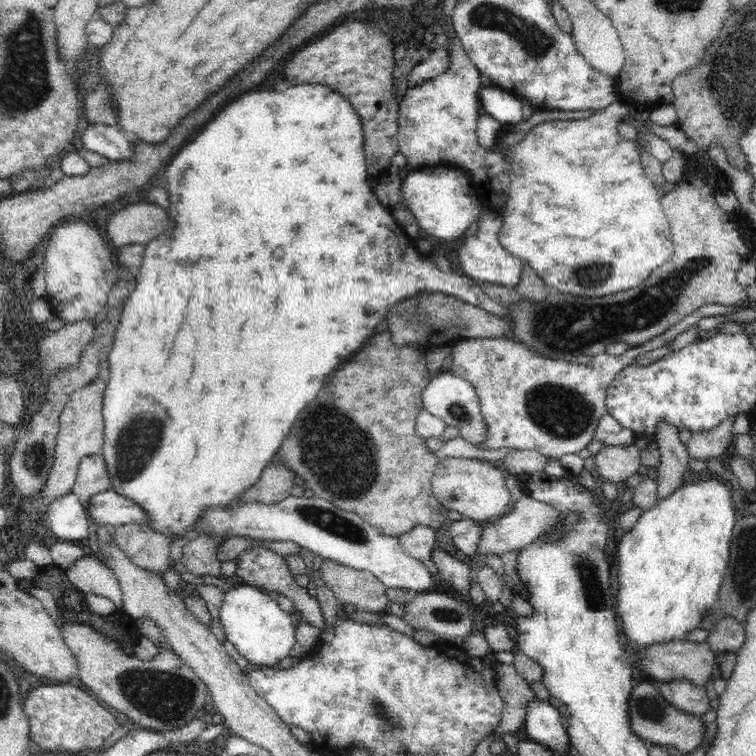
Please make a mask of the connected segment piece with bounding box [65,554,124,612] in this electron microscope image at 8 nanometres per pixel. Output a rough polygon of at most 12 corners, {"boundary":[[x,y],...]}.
{"boundary":[[91,554],[65,569],[83,593],[102,595],[122,612],[122,587],[114,571]]}

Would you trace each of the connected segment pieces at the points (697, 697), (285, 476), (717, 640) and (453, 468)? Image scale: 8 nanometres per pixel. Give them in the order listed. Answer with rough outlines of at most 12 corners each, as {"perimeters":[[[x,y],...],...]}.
{"perimeters":[[[661,683],[658,692],[676,711],[702,717],[710,710],[703,686]],[[281,463],[264,468],[237,504],[272,506],[289,496],[295,475]],[[727,616],[706,642],[717,655],[741,647],[743,622]],[[444,458],[432,490],[479,523],[512,504],[498,464]]]}

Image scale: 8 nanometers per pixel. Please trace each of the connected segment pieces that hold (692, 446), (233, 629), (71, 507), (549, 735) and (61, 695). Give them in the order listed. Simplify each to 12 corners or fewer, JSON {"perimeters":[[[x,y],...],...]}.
{"perimeters":[[[734,416],[692,434],[689,460],[708,464],[732,445]],[[250,585],[224,594],[225,640],[252,665],[274,668],[298,624]],[[74,494],[55,500],[45,517],[62,540],[87,538],[85,503]],[[552,701],[524,702],[526,736],[570,754],[561,709]],[[66,683],[32,690],[21,707],[47,753],[98,750],[116,718]]]}

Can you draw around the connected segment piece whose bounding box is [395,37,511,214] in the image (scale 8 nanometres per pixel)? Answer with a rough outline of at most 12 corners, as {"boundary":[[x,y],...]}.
{"boundary":[[452,38],[450,68],[399,102],[396,140],[412,168],[470,179],[502,214],[510,153],[476,137],[486,83]]}

